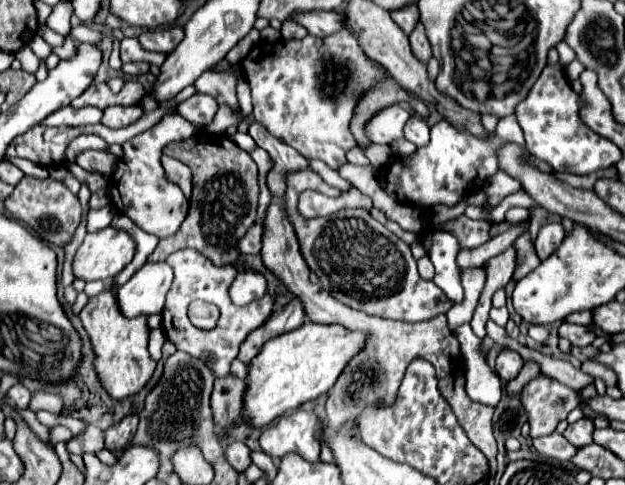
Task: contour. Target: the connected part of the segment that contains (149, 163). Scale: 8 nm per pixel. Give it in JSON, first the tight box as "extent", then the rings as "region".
{"extent":[107,114,195,238],"region":[[[179,114],[165,116],[163,124],[157,124],[155,128],[131,138],[127,144],[123,144],[125,154],[117,162],[113,180],[109,180],[107,192],[109,192],[115,208],[119,212],[123,210],[123,214],[129,216],[139,228],[143,228],[145,232],[149,232],[157,238],[173,236],[179,230],[179,226],[183,224],[187,210],[189,210],[189,202],[187,202],[185,194],[181,192],[181,188],[177,184],[171,184],[165,178],[165,172],[161,166],[161,150],[169,142],[185,140],[193,132],[195,132],[195,126],[187,124],[187,120],[183,120],[183,116],[179,116]]]}

